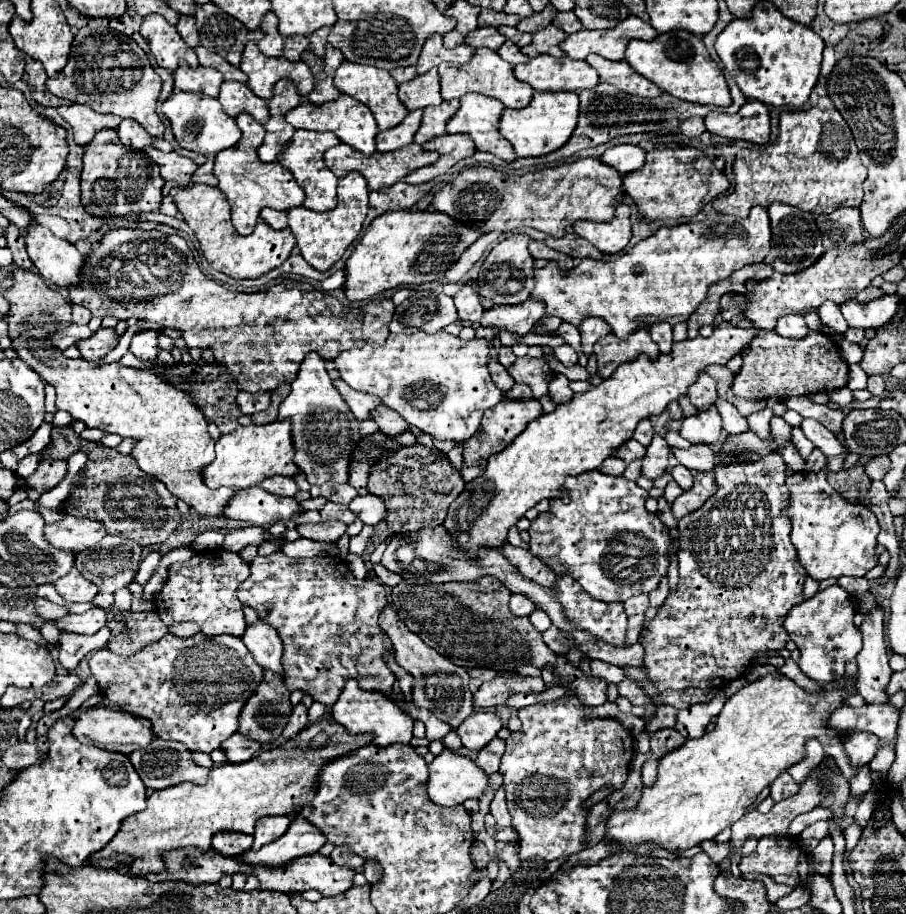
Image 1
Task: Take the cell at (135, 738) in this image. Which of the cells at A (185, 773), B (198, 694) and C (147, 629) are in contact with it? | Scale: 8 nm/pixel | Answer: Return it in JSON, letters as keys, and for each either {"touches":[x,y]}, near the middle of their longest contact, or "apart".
{"A":{"touches":[142,748]},"B":{"touches":[143,717]},"C":"apart"}

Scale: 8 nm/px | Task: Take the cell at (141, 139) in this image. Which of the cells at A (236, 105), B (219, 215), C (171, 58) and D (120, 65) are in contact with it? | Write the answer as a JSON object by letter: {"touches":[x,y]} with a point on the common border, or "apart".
{"A":"apart","B":"apart","C":"apart","D":{"touches":[142,126]}}

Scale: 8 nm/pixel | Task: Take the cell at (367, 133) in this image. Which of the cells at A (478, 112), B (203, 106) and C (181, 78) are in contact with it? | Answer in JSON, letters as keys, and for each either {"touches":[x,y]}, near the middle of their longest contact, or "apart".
{"A":"apart","B":"apart","C":"apart"}

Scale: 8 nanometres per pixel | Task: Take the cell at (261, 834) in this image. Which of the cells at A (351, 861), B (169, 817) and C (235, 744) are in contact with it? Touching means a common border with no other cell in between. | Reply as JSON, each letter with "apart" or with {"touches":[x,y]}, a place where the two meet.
{"A":"apart","B":{"touches":[269,816]},"C":"apart"}

